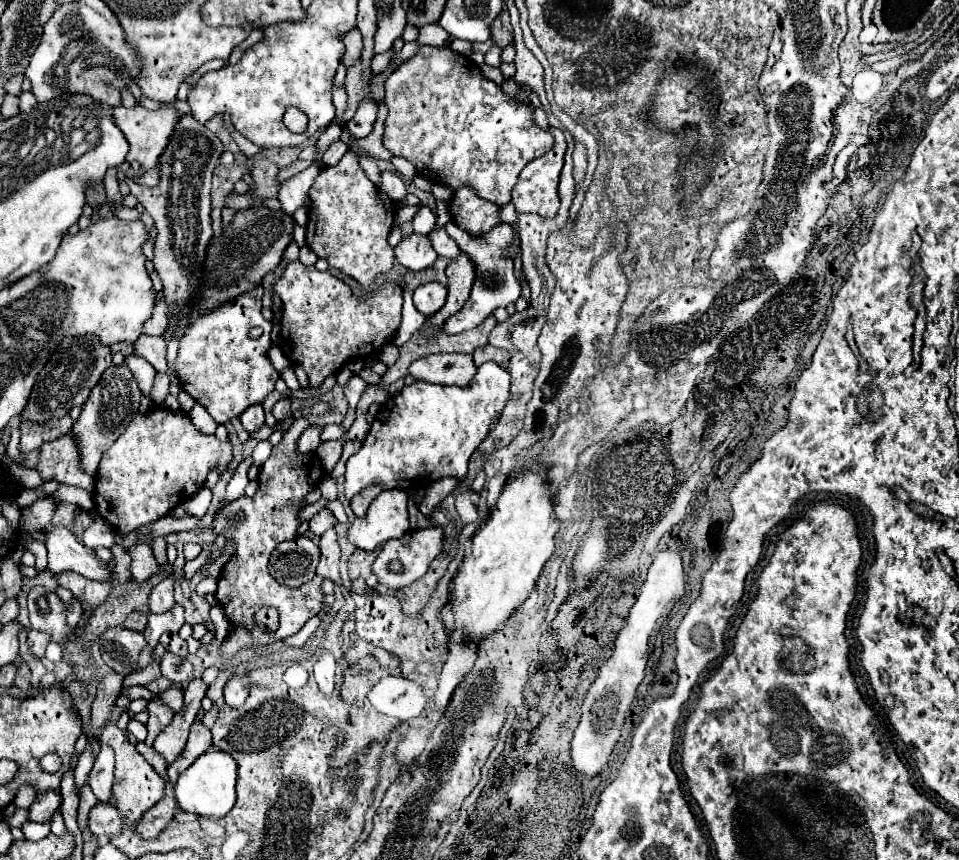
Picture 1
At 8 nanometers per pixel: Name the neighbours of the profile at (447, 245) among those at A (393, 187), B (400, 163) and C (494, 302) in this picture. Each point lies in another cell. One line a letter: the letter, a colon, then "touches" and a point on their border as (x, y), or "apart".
A: apart
B: apart
C: touches (452, 238)

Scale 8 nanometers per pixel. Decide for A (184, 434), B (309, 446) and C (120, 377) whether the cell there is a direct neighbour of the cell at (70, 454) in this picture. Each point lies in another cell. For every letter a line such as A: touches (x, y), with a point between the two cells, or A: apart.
A: touches (94, 484)
B: apart
C: touches (79, 454)

